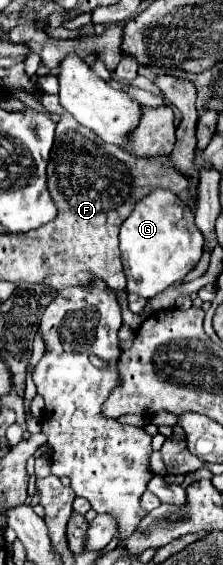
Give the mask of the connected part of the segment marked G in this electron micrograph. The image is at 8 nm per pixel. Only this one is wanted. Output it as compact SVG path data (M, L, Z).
M157 189L135 203L131 215L121 225L119 241L121 241L121 263L127 275L127 291L139 293L145 299L153 299L155 295L163 293L169 285L181 281L201 259L201 231L195 225L193 211L175 193L165 189Z

